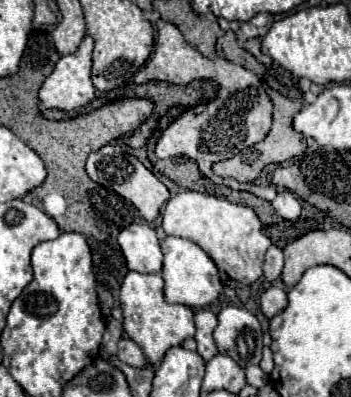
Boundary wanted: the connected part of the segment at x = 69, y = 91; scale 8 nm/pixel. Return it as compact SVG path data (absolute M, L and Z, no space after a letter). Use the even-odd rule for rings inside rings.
M90 35L84 37L82 45L78 47L76 53L62 57L54 71L50 73L50 77L42 83L40 89L40 101L42 101L42 109L62 109L62 111L70 111L70 109L78 109L82 105L88 105L94 99L94 85L92 85L92 51L94 51L94 39Z

